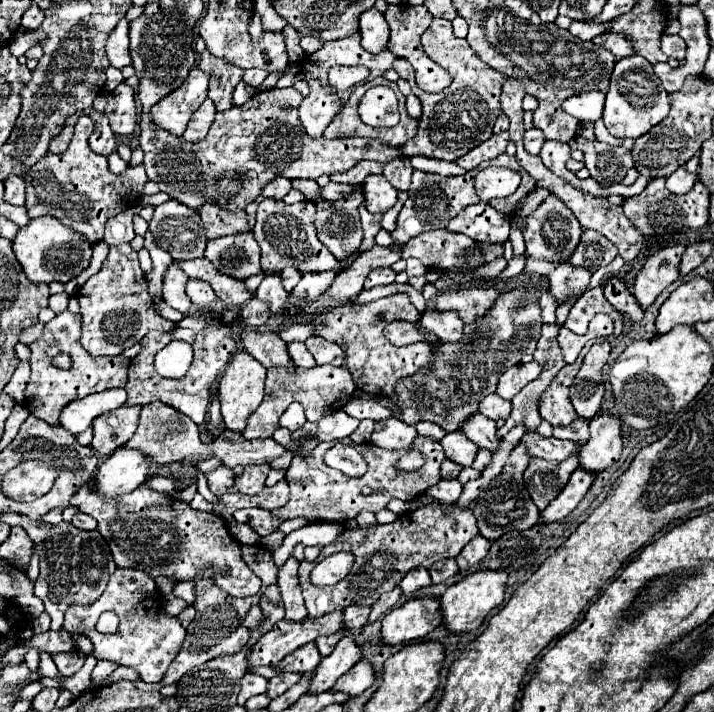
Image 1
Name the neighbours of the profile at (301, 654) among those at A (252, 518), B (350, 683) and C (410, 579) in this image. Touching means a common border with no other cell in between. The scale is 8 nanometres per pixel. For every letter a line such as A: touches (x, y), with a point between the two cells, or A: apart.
A: apart
B: apart
C: apart

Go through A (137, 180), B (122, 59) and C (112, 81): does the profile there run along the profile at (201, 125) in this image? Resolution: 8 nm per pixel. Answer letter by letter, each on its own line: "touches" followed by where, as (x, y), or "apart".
A: apart
B: apart
C: apart

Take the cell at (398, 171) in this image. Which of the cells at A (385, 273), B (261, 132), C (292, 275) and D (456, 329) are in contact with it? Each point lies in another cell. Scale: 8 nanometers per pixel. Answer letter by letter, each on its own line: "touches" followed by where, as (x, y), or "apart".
A: apart
B: touches (393, 158)
C: apart
D: apart

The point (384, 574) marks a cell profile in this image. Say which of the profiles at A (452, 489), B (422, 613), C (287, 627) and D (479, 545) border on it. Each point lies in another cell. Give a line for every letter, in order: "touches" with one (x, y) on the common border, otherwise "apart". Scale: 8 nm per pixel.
A: touches (444, 503)
B: apart
C: touches (324, 614)
D: touches (466, 544)

